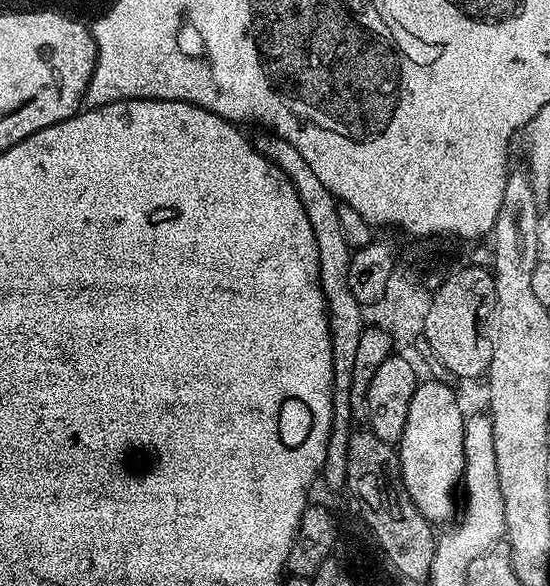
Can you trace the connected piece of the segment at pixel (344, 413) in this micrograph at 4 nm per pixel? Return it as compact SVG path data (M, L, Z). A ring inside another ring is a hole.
M272 133L252 136L253 148L270 163L275 164L295 185L299 193L299 201L303 201L303 209L307 209L307 221L311 221L311 229L315 229L315 241L319 245L319 261L321 262L321 288L325 294L325 301L329 309L329 332L331 333L331 357L333 358L333 429L329 432L327 457L323 468L323 483L329 487L346 486L347 457L349 440L355 410L351 403L352 373L354 372L355 353L358 352L360 335L367 328L362 315L362 305L351 293L348 280L348 265L351 248L343 235L343 228L339 225L338 202L333 194L315 177L311 165L307 165L303 153L291 145L291 141L283 141L283 137Z

